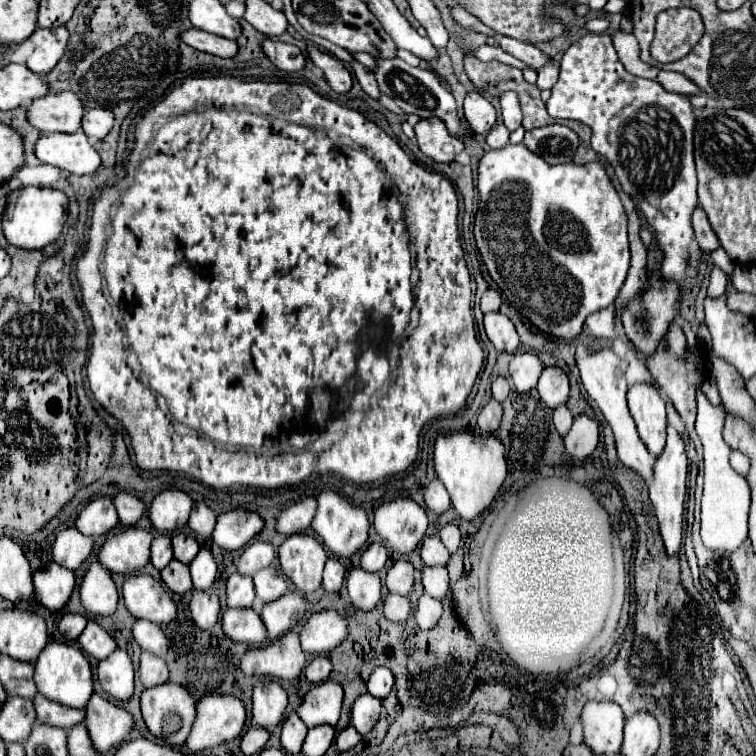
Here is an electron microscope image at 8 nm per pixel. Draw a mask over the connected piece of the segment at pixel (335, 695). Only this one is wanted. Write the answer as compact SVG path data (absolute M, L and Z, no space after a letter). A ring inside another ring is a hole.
M334 680L320 682L308 690L304 696L298 716L304 720L308 728L314 728L318 724L330 724L336 726L340 720L340 710L342 710L342 700L344 700L344 690L342 684Z

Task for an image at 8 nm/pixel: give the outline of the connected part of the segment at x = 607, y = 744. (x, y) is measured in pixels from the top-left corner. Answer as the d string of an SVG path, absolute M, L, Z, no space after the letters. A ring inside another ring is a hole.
M588 702L582 710L584 742L594 754L614 754L624 738L624 712L616 702Z

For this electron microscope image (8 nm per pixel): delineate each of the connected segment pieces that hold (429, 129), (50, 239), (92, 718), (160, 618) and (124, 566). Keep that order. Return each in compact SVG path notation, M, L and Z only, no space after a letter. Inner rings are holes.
M424 118L414 126L420 150L436 162L452 162L464 150L464 142L444 128L442 120Z
M22 186L8 198L6 212L2 216L4 236L10 244L26 250L44 248L54 244L64 230L68 218L68 196L60 190L52 188L36 188L36 186Z
M92 694L86 706L86 726L96 750L108 752L114 744L122 742L130 734L134 716L126 708L114 706L98 694Z
M148 574L128 576L122 586L122 598L132 616L146 618L156 624L174 620L178 612L166 586Z
M138 526L124 528L110 536L98 552L98 560L110 572L128 574L144 568L150 562L150 544L154 536Z

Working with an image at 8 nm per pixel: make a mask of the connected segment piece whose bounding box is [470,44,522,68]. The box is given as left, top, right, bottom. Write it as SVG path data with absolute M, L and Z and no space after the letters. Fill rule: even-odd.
M488 44L478 46L478 48L472 48L470 54L476 56L476 58L480 58L482 62L488 62L488 60L500 60L500 62L504 62L504 64L510 64L510 66L522 68L522 62L520 62L520 60L516 60L514 56L502 52L502 48L494 48L494 46L488 46Z

